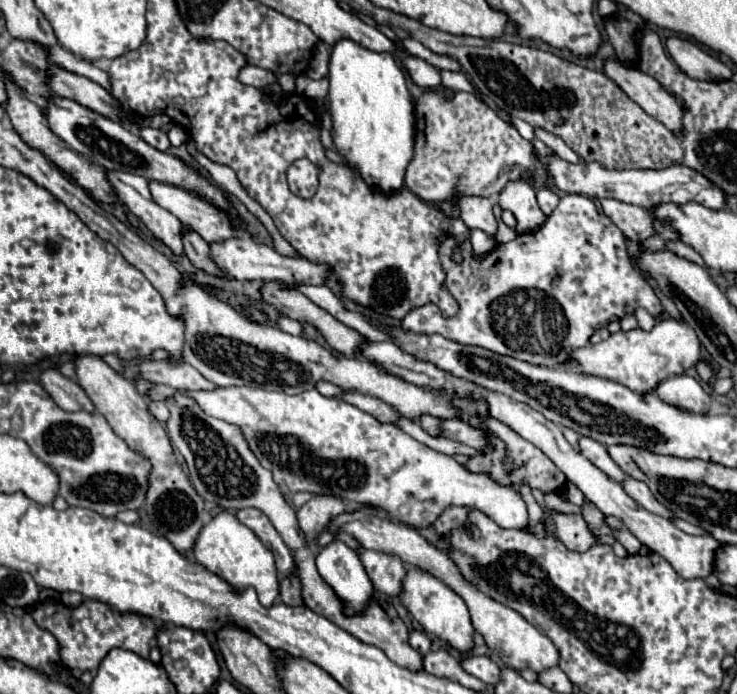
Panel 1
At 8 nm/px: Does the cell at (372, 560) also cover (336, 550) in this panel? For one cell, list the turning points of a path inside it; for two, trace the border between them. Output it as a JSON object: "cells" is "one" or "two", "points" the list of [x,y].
{"cells":"two","points":[[315,551],[320,547],[325,547],[333,539],[344,541],[349,547],[358,552],[359,559],[361,559],[367,575],[373,582],[374,590]]}

